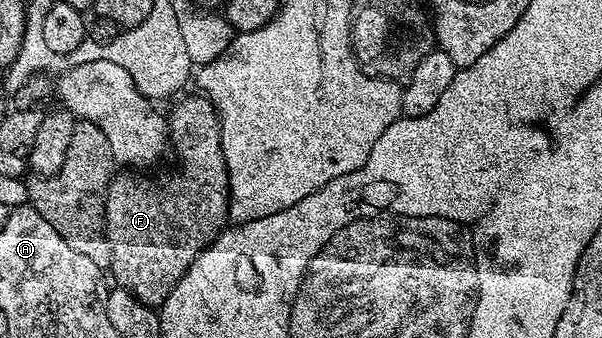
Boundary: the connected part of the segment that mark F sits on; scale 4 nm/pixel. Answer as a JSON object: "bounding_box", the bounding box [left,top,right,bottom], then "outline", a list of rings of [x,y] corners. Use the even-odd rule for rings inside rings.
{"bounding_box":[104,97,229,307],"outline":[[[185,97],[173,110],[168,110],[169,139],[172,152],[177,152],[181,173],[170,181],[151,181],[147,175],[121,171],[113,177],[105,195],[104,234],[109,240],[111,273],[118,286],[126,289],[144,305],[159,307],[167,295],[183,279],[195,259],[226,228],[229,221],[229,176],[221,146],[221,123],[208,97]]]}

